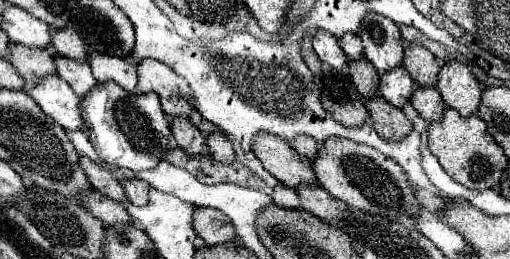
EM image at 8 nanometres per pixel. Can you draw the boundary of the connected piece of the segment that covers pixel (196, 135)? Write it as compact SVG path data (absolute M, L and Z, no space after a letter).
M186 118L172 120L172 136L176 144L190 156L202 156L206 152L206 136Z

